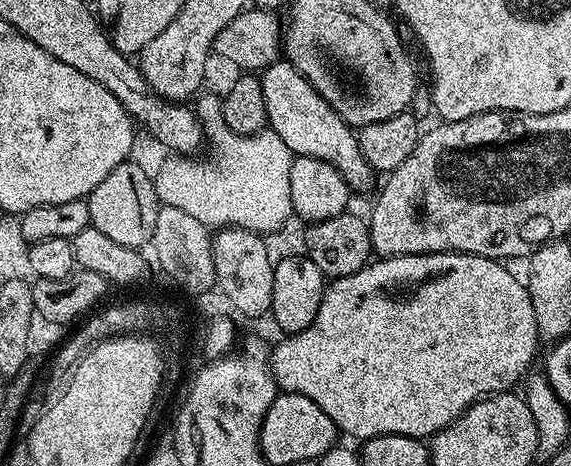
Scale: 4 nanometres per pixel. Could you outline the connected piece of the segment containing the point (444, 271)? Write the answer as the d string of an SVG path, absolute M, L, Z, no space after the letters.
M433 252L425 256L389 256L386 258L375 258L364 266L361 270L357 270L357 274L349 274L348 276L336 276L323 289L323 301L317 310L317 318L313 318L313 322L309 322L309 326L303 332L293 332L282 337L283 341L279 345L270 349L271 353L271 373L275 376L275 383L284 392L296 392L305 398L309 398L313 402L317 402L317 406L321 406L321 410L325 410L325 414L329 414L329 418L333 418L336 429L340 433L343 432L347 436L356 436L359 442L371 440L374 436L413 436L416 438L430 438L435 433L442 430L445 426L453 423L466 408L471 408L484 396L496 396L499 392L512 391L516 386L515 383L522 381L528 375L531 363L535 360L535 351L539 348L539 340L541 341L541 333L537 326L537 318L533 314L533 302L527 293L526 283L522 279L519 280L513 273L507 269L506 263L490 260L484 256L470 256L468 252Z

